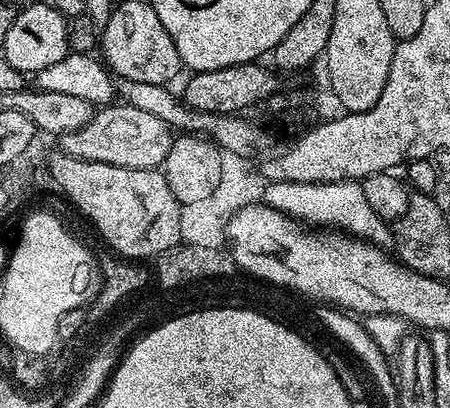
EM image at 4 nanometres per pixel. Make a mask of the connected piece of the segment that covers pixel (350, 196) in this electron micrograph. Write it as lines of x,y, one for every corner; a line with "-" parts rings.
342,179
336,183
271,183
265,202
267,206
275,207
284,215
315,229
338,229
376,245
390,244
393,239
392,228
363,199
359,181

